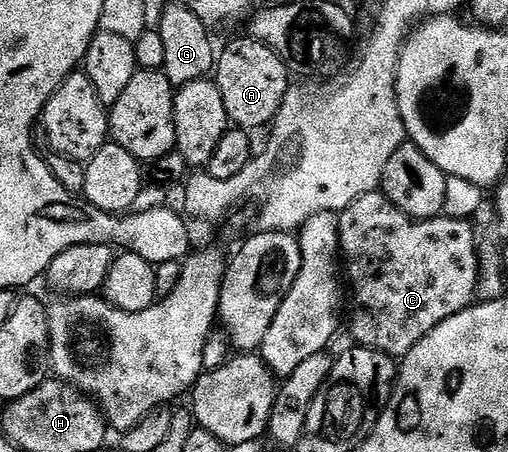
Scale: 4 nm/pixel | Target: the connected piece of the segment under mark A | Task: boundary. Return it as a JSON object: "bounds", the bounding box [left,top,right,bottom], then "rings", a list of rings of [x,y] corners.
{"bounds":[216,38,292,130],"rings":[[[253,38],[246,40],[234,40],[226,49],[221,49],[216,60],[216,83],[220,90],[220,98],[224,98],[224,110],[227,121],[231,125],[243,130],[255,130],[273,125],[274,115],[280,110],[284,102],[286,92],[292,87],[292,76],[286,67],[286,63],[279,58],[268,46],[264,46]]]}

